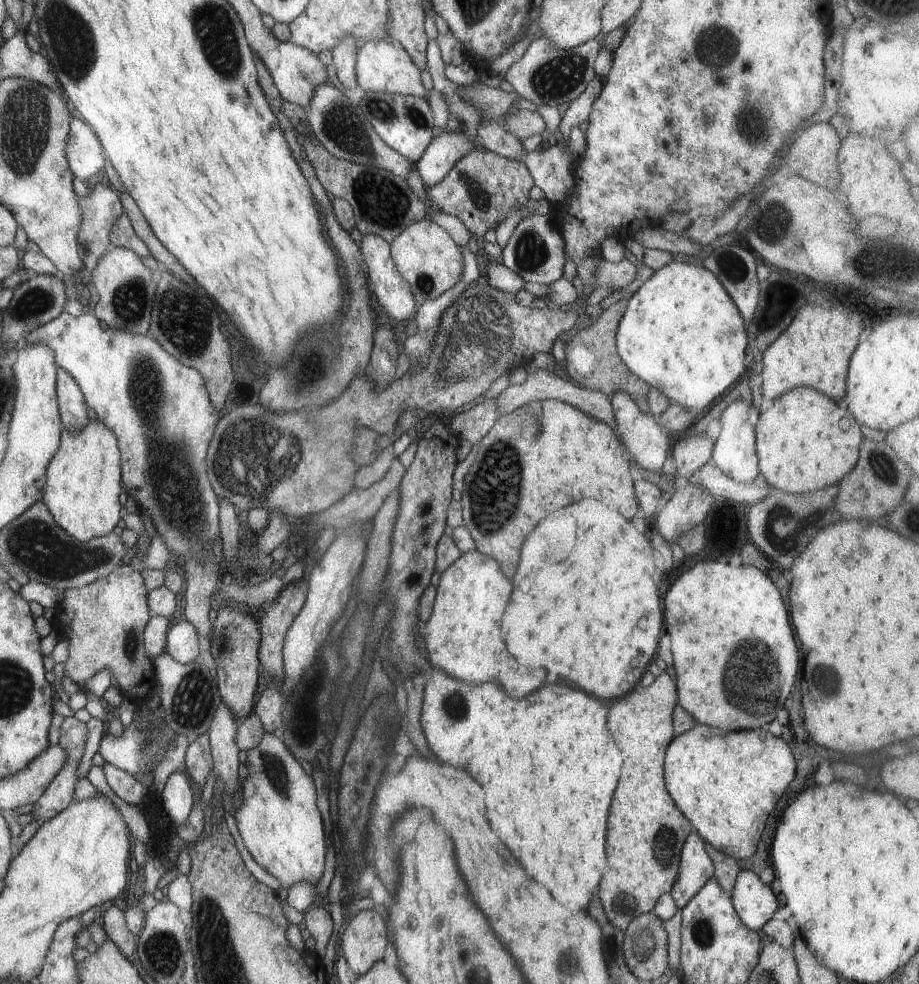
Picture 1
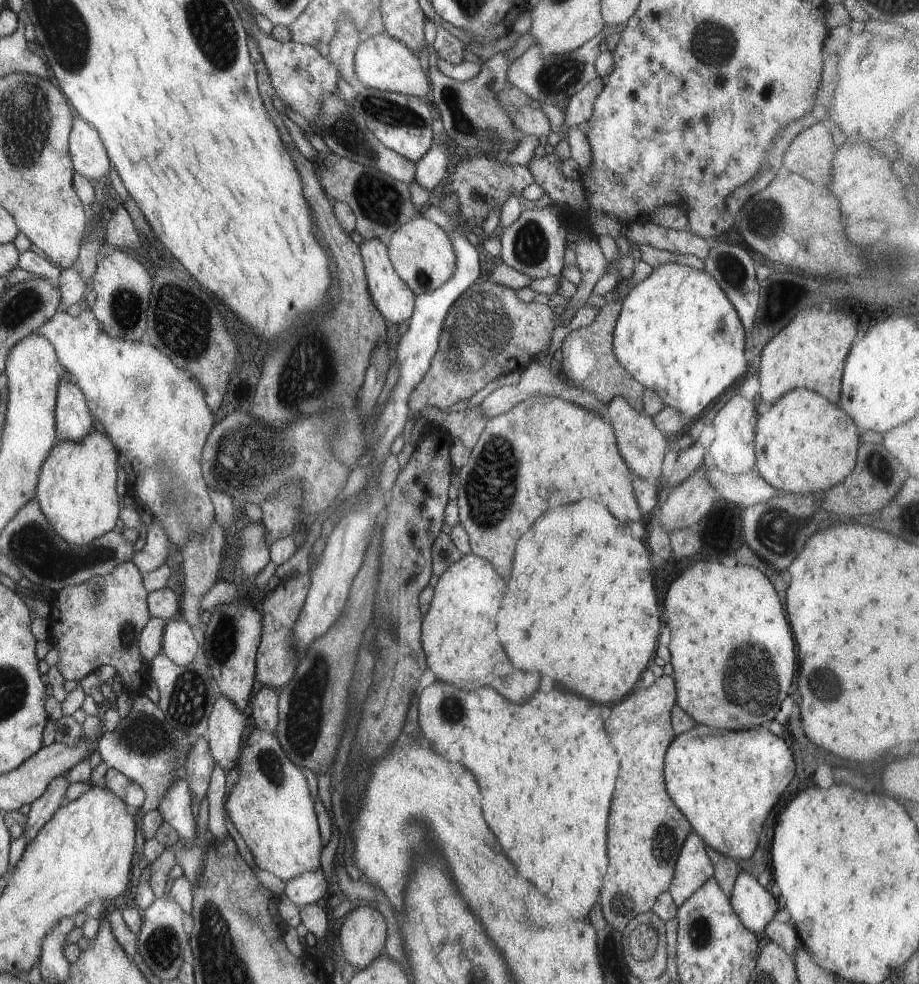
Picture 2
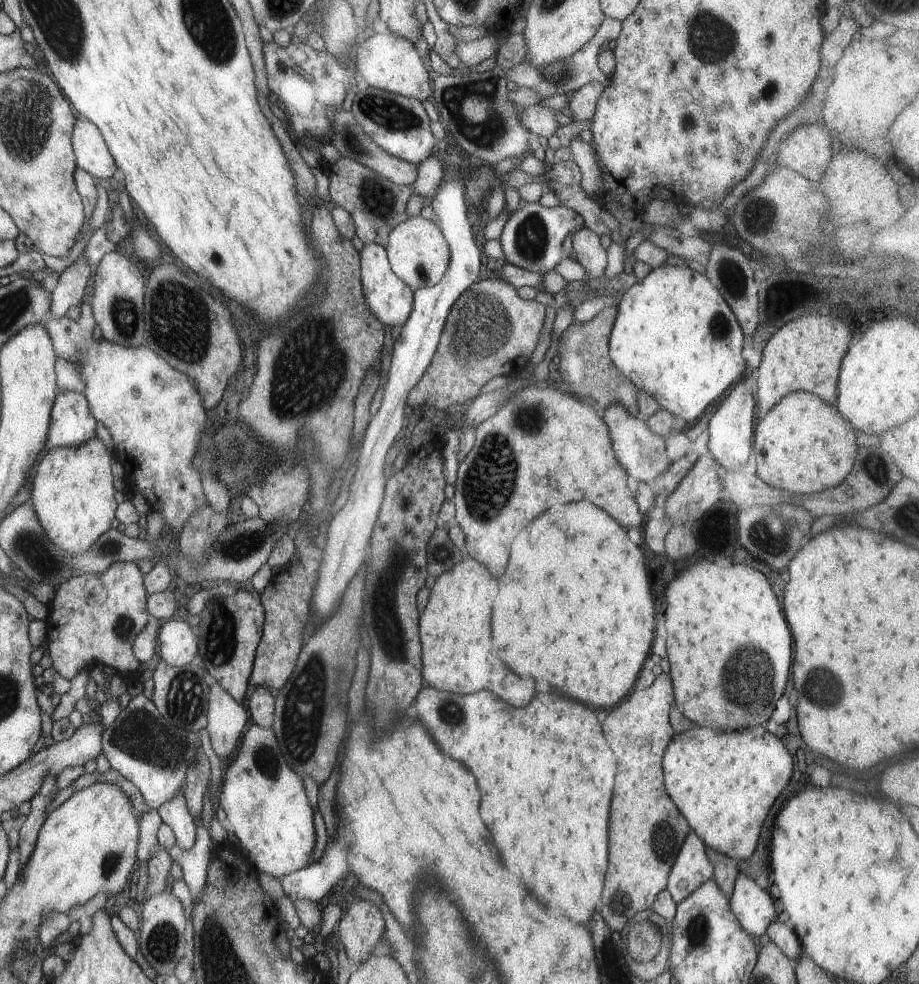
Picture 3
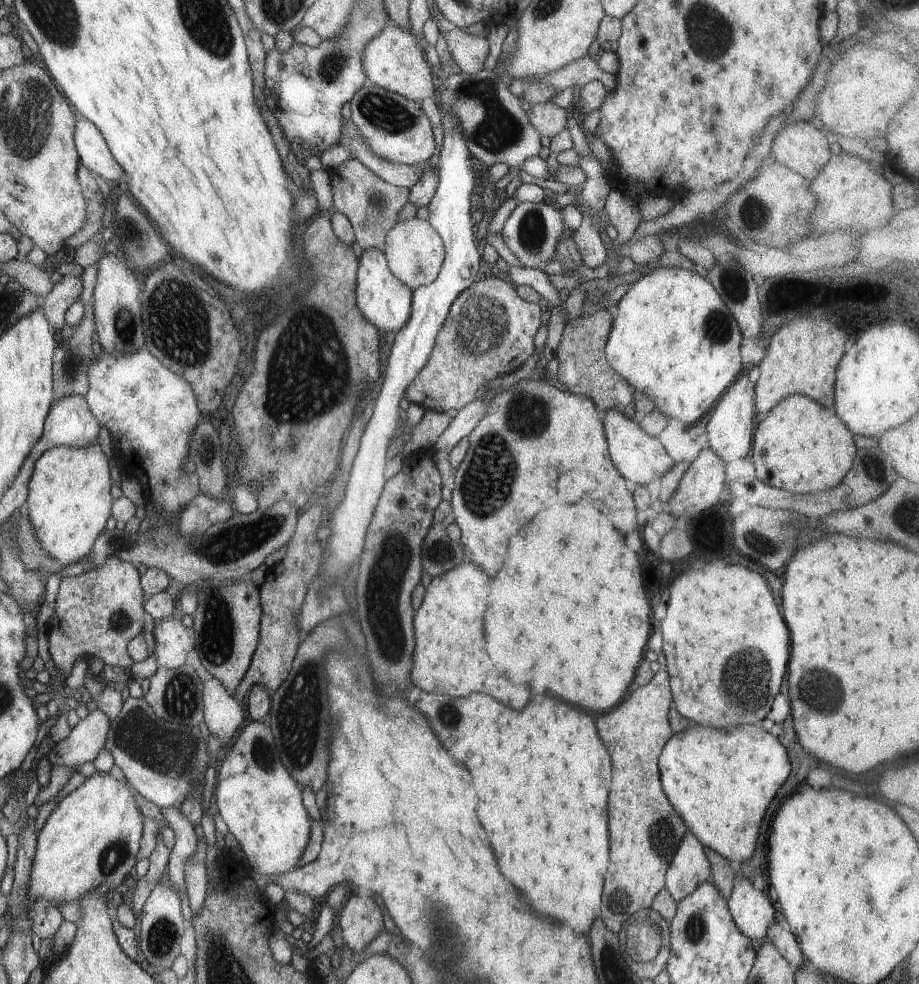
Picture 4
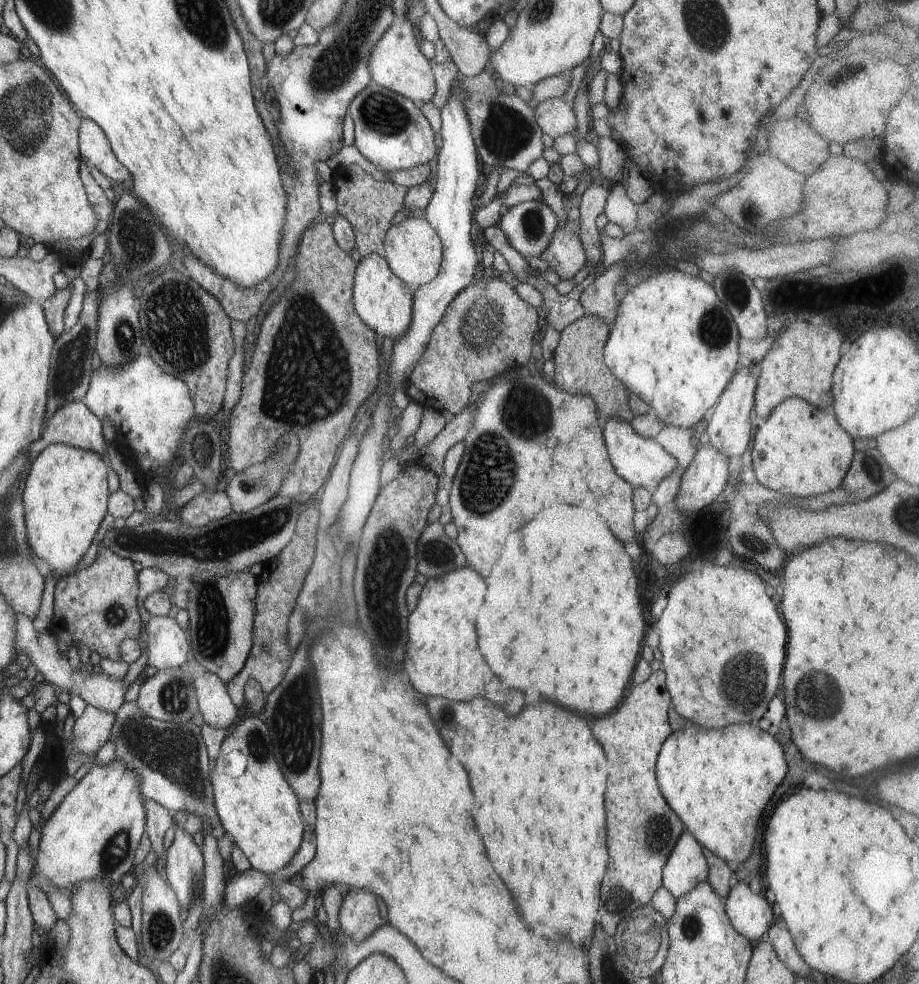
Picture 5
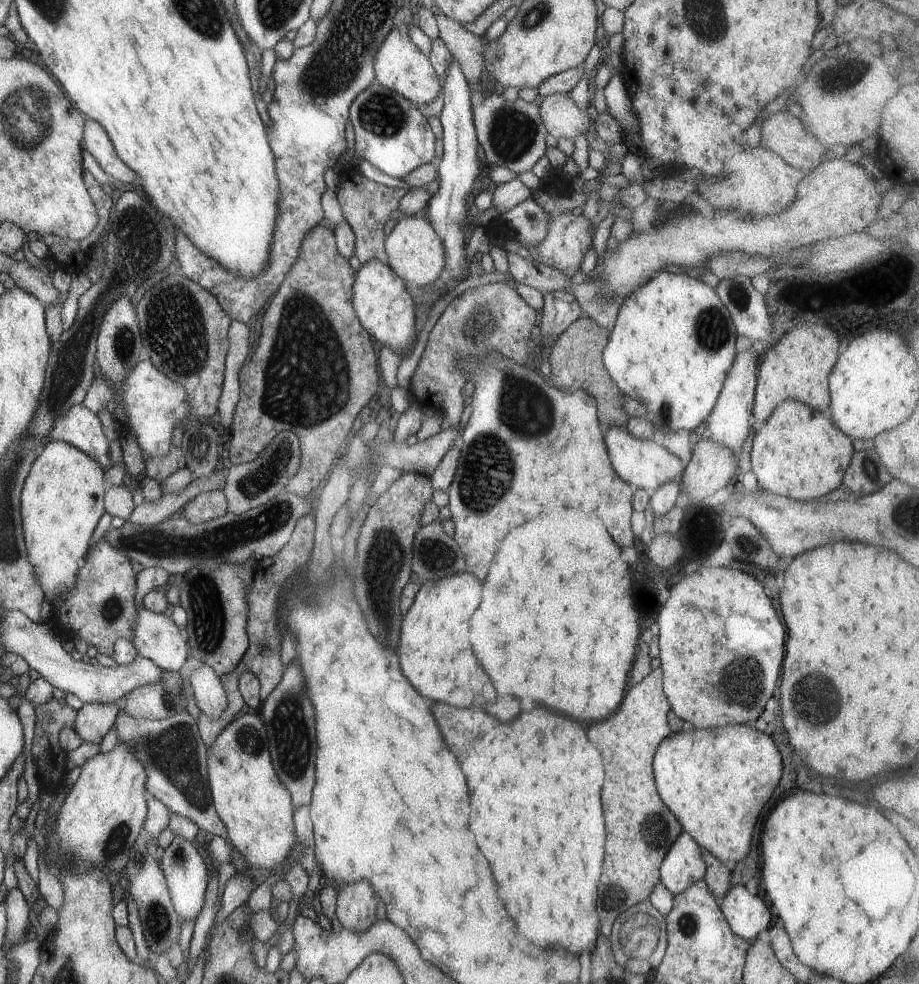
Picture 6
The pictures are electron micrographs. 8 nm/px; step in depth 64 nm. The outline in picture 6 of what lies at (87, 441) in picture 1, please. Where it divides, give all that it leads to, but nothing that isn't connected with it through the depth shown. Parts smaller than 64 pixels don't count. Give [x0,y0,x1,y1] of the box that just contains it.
[20,441,105,608]

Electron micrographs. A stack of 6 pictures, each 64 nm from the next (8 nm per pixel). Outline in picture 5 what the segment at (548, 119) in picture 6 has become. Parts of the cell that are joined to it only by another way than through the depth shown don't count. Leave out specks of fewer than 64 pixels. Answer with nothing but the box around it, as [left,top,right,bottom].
[534,97,575,139]

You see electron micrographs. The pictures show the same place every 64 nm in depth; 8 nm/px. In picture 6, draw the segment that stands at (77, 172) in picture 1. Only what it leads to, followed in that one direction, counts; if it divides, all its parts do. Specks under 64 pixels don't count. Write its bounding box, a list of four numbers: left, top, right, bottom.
[82,119,137,186]

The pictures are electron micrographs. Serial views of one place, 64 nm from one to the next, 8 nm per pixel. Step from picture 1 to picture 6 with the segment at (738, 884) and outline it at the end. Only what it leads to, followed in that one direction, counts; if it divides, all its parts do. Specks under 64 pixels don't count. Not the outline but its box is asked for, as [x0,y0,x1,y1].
[718,885,771,941]

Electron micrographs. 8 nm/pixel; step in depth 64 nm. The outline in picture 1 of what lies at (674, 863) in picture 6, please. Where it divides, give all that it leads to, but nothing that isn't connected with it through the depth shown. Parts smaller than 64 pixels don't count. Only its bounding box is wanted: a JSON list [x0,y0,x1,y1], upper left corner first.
[669,830,714,909]

